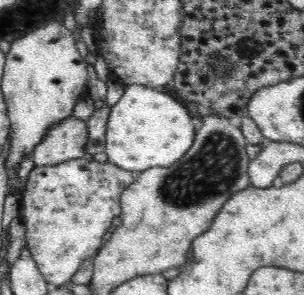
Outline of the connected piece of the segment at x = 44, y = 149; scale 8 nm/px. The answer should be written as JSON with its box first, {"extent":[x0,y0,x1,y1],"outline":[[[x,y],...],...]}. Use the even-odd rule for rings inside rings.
{"extent":[33,116,88,164],"outline":[[[74,116],[46,130],[33,152],[34,164],[60,164],[84,156],[88,142],[87,123]]]}

